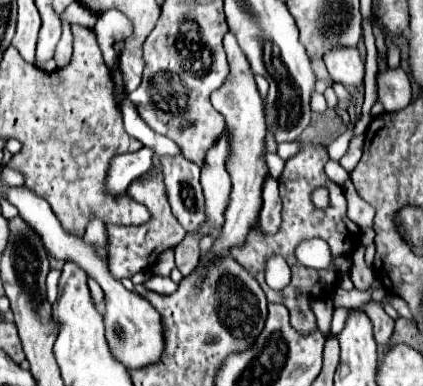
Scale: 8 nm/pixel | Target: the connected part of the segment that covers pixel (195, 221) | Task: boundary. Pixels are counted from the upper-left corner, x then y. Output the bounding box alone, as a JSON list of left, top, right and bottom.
[161,155,205,231]

